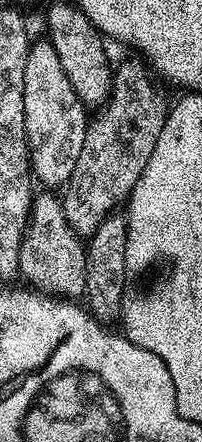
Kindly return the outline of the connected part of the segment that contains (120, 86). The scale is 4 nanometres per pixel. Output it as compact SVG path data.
M129 56L133 57L114 68L109 98L85 126L83 151L79 151L75 171L63 189L61 206L67 215L67 223L71 223L82 239L92 237L105 217L128 202L169 118L171 101L165 98L158 78L140 56Z

